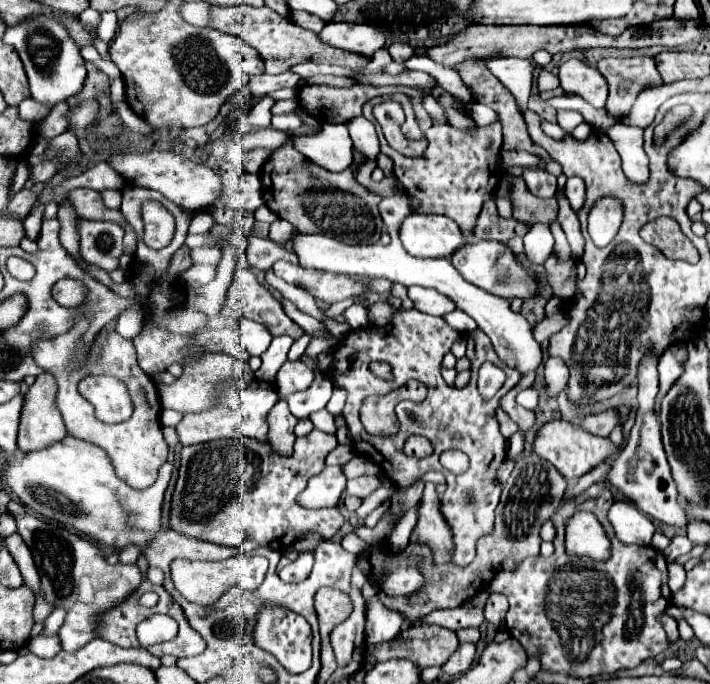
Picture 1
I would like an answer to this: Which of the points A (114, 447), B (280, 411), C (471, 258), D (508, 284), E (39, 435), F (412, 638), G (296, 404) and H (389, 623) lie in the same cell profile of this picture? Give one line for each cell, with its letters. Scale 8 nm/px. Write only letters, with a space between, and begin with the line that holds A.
A
B
C D
E
F
G
H

